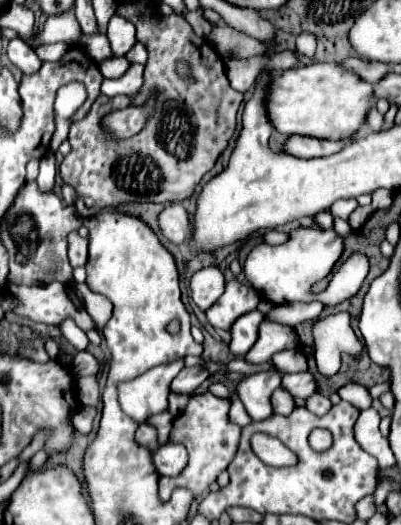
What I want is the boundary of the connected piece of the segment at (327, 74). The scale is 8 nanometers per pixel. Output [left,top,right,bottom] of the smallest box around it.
[268,63,374,141]

